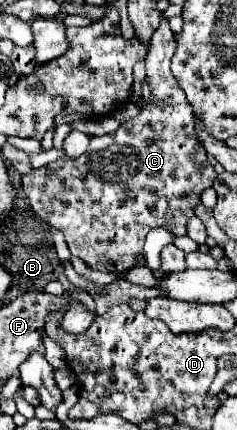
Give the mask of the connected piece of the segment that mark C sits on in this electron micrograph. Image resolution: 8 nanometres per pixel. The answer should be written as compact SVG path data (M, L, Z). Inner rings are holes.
M162 18L154 36L150 38L146 54L146 80L150 86L150 100L142 104L140 114L120 124L114 134L104 134L90 140L88 150L78 158L58 158L56 162L36 168L22 176L22 188L34 212L52 228L58 228L70 252L82 258L92 270L100 272L124 272L136 264L136 254L144 246L144 238L150 228L166 226L176 236L186 234L186 222L194 216L200 194L214 178L214 166L208 162L206 150L198 140L196 114L188 104L184 92L176 84L170 72L170 58L174 54L174 34L168 20Z

